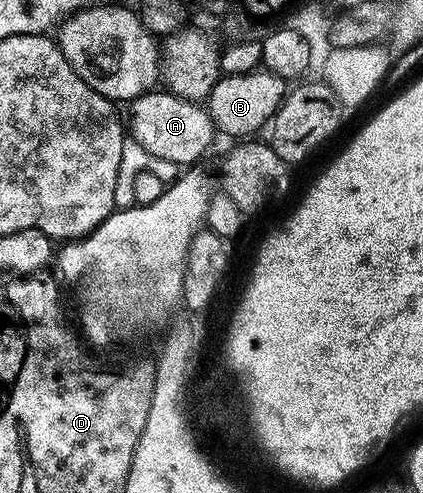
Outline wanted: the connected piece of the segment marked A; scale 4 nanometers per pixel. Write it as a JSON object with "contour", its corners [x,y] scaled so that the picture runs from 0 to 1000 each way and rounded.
{"contour":[[[369,178],[355,187],[340,187],[333,195],[324,195],[305,211],[310,223],[310,256],[305,247],[305,272],[324,292],[366,318],[381,325],[414,327],[423,339],[442,341],[478,316],[487,304],[501,302],[501,282],[511,278],[513,266],[499,252],[499,239],[489,233],[487,221],[468,207],[449,207],[442,201],[421,199],[385,178]]]}

